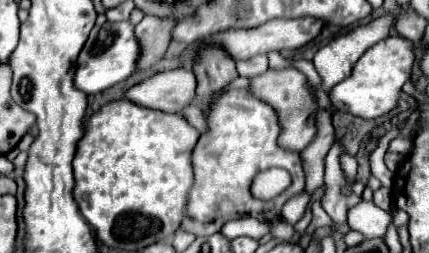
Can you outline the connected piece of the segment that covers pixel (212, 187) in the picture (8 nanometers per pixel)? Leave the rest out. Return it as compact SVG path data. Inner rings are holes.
M231 88L231 90L223 92L219 100L213 102L213 106L209 108L209 112L205 112L205 118L207 118L207 122L209 122L209 132L201 136L201 140L199 140L199 144L197 144L197 148L195 148L195 154L193 154L195 184L193 184L191 192L189 192L189 204L187 204L187 216L185 216L185 220L183 220L183 230L185 230L185 232L193 232L195 236L211 236L211 234L219 232L227 220L241 218L241 216L247 216L247 214L253 216L253 218L257 218L257 220L261 220L261 222L271 222L273 218L277 218L277 216L281 214L283 204L285 204L289 198L293 198L293 196L297 196L297 194L301 194L301 192L305 190L305 166L303 166L301 154L299 154L299 152L287 152L287 148L279 148L279 130L283 132L283 128L279 126L279 112L275 112L275 108L271 108L265 100L259 100L249 88ZM269 168L283 168L283 170L287 170L287 172L291 174L291 186L289 186L285 192L281 192L279 196L275 196L273 200L259 200L259 198L255 198L255 196L251 194L251 184L253 184L253 180L255 180L255 176L257 176L259 172L265 172L265 170L269 170Z

